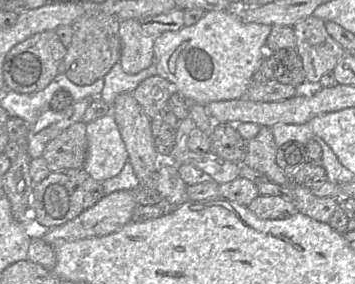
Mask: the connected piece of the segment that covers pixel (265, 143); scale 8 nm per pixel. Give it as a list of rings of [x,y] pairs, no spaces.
[[[261,126],[258,135],[248,141],[248,154],[244,164],[262,172],[270,182],[292,186],[292,175],[287,175],[277,163],[278,148],[272,128]]]

